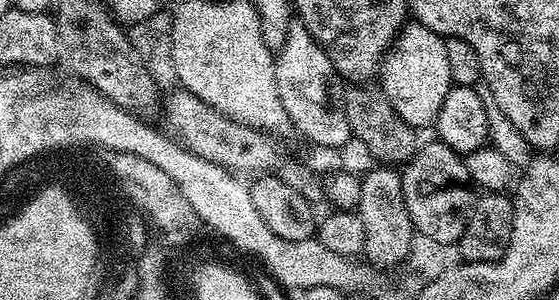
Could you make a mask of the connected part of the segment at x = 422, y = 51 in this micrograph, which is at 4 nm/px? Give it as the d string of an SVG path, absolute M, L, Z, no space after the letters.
M410 20L402 27L390 53L382 59L380 89L400 119L413 128L433 127L440 108L444 108L444 96L448 96L452 85L446 41L432 28Z

